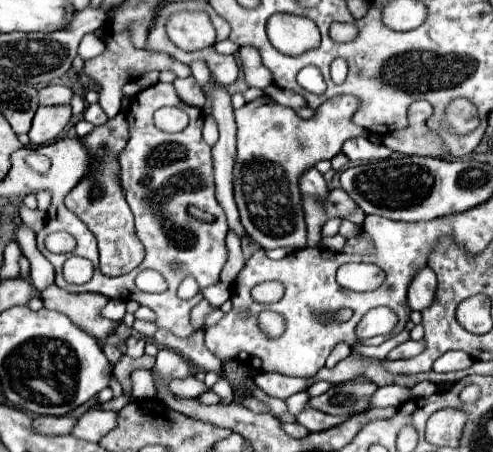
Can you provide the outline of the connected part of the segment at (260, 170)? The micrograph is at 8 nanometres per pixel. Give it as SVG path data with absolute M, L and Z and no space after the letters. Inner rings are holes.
M263 95L251 103L245 103L241 109L235 109L235 201L247 235L263 249L291 247L297 251L307 245L299 177L315 163L335 157L341 151L345 139L367 133L365 129L351 123L351 115L357 111L357 107L357 97L341 95L325 101L317 109L315 117L301 119L293 109L283 107L271 97Z

